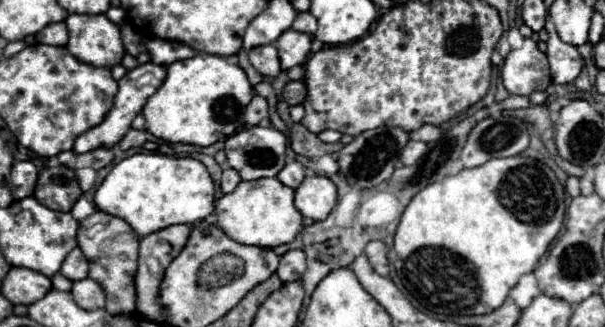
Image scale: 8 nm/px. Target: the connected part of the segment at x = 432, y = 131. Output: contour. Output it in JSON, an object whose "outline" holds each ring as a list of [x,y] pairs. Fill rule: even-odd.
{"outline":[[[425,124],[425,126],[421,126],[419,130],[413,130],[413,132],[409,134],[409,140],[421,140],[421,142],[435,142],[435,140],[439,140],[439,136],[441,136],[441,130],[439,130],[437,126]]]}

